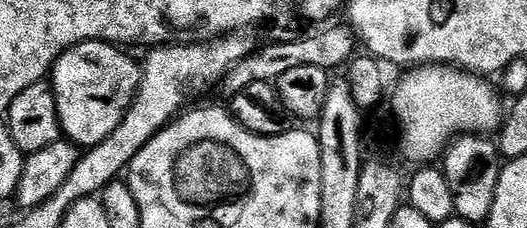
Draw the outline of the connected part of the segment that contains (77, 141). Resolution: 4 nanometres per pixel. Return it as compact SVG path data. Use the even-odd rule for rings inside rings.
M87 40L84 44L68 48L52 66L50 83L56 93L61 133L81 149L93 148L111 134L131 104L136 87L140 85L141 65L137 61L135 64L124 52L127 51L121 50L115 44L105 44L102 40Z

